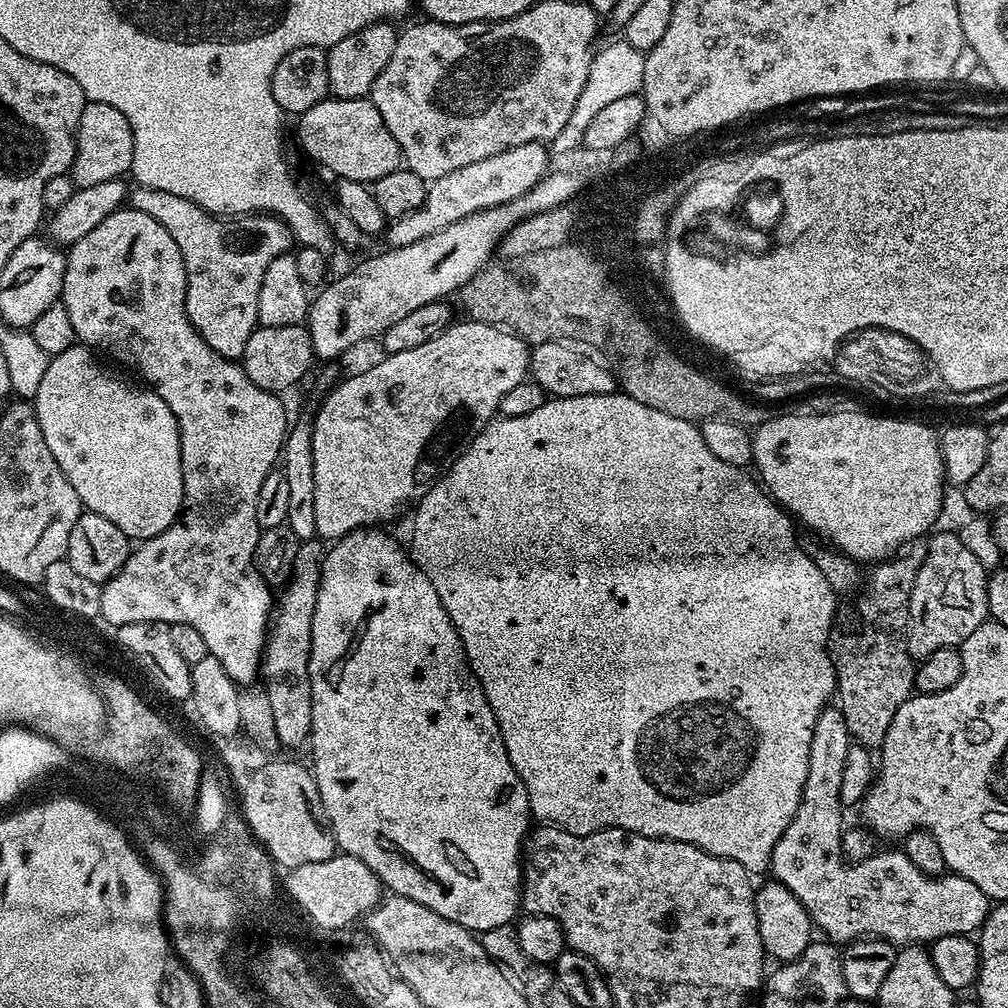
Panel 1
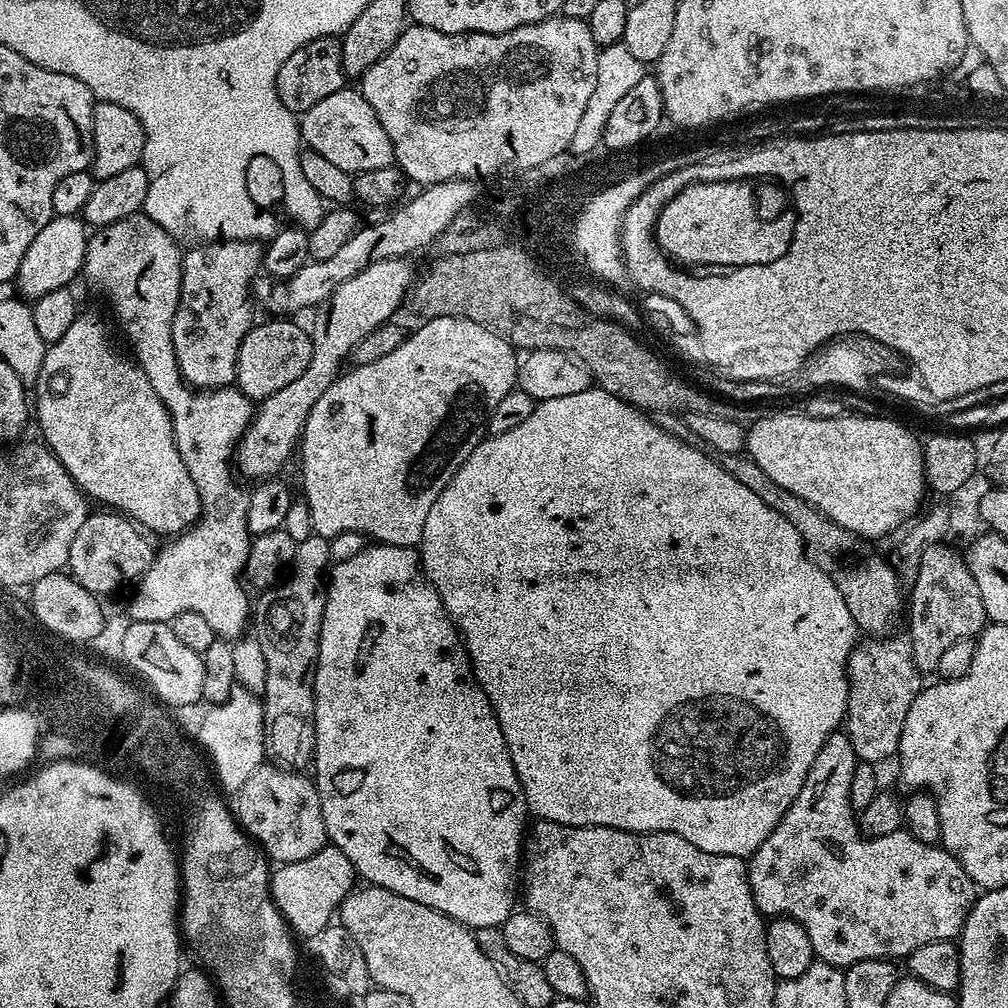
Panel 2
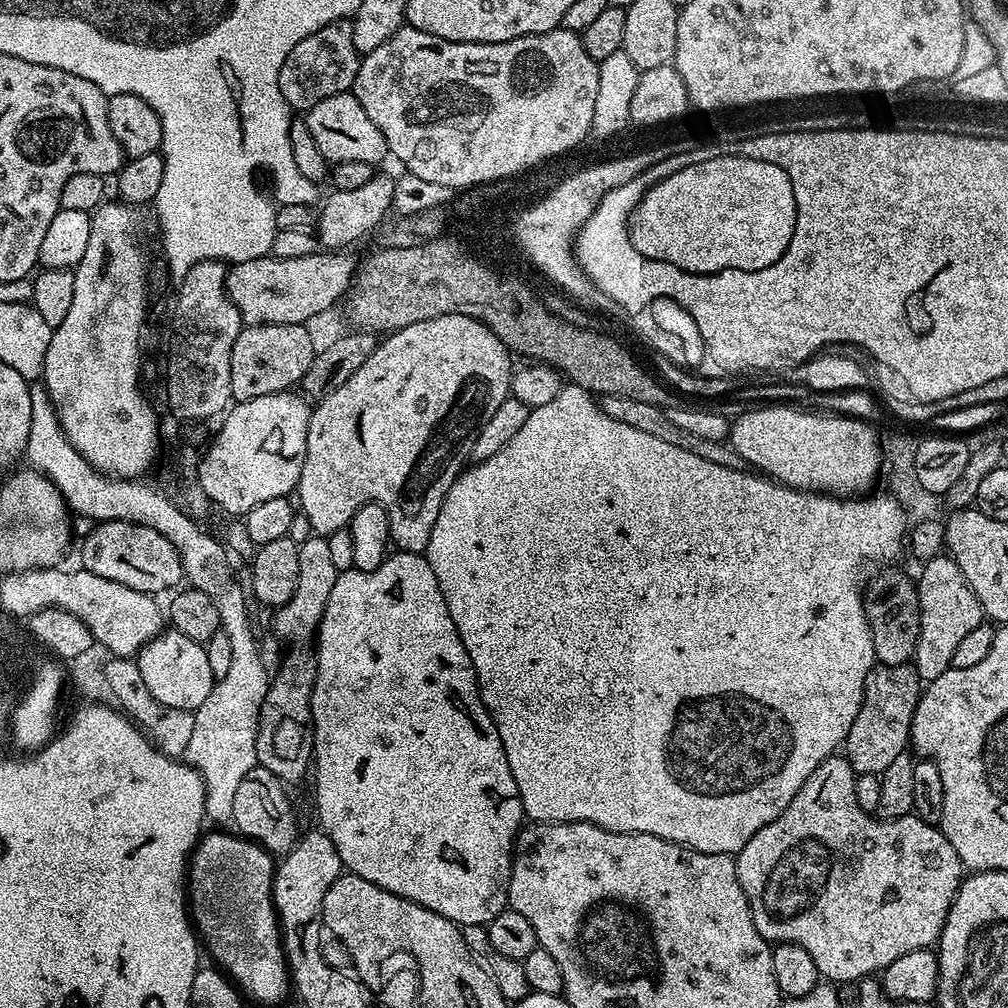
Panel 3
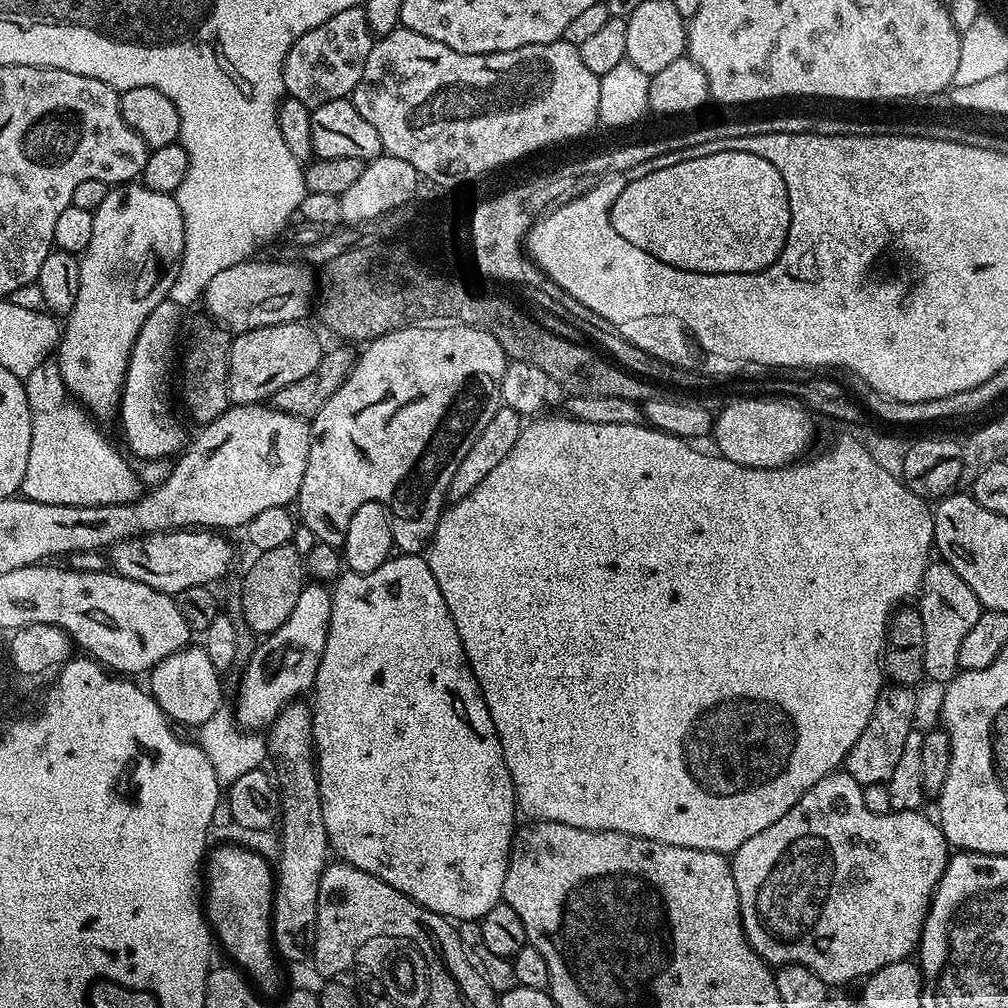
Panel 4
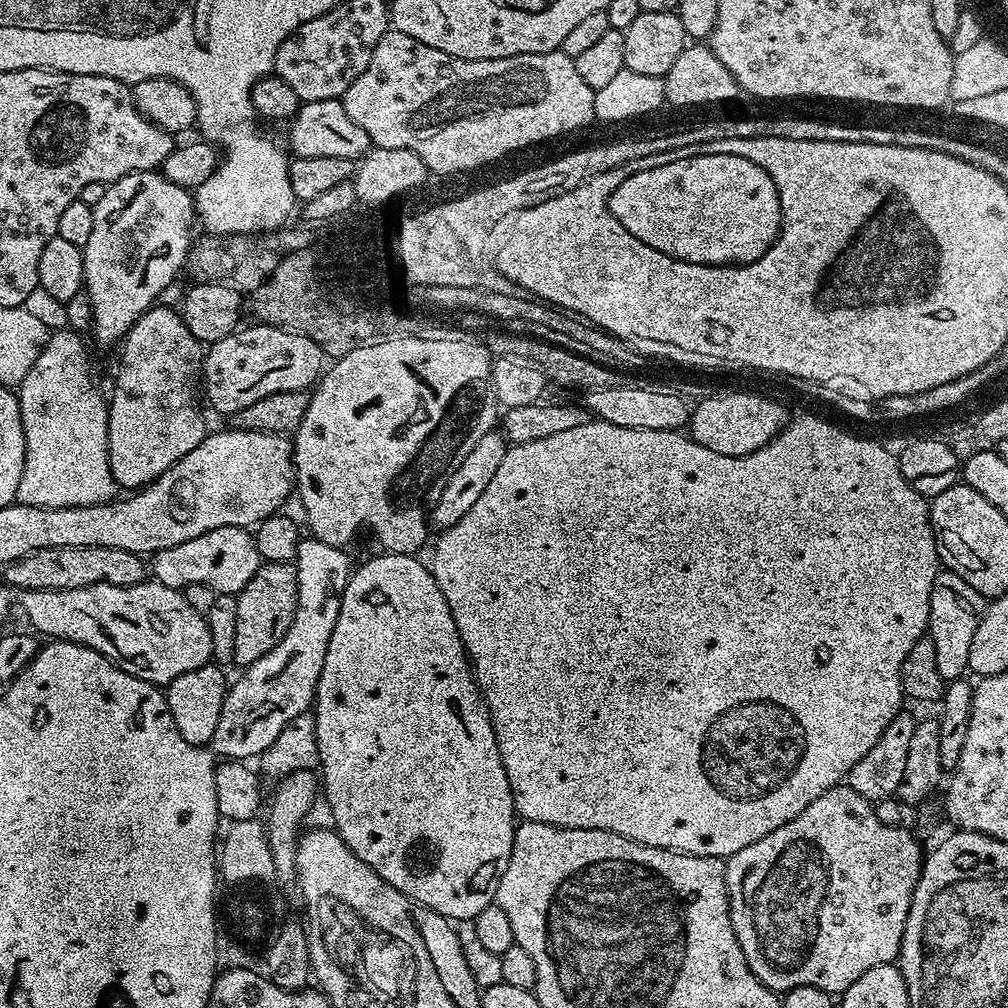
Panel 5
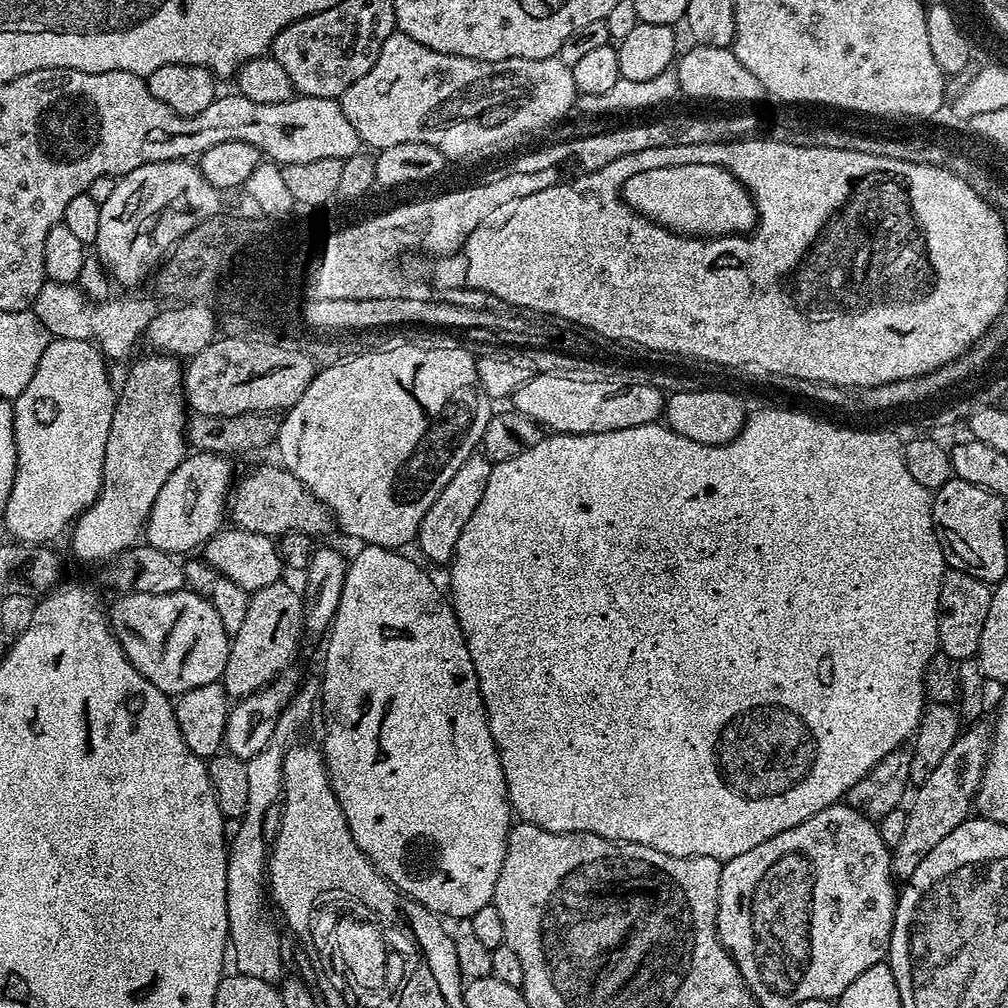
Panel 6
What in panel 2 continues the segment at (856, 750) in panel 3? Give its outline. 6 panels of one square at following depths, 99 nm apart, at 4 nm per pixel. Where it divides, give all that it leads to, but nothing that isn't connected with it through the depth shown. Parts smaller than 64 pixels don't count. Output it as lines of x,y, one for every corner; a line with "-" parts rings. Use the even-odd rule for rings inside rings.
896,635
861,639
848,659
846,731
857,761
873,766
899,753
906,710
910,710
910,702
922,687
922,673
912,657
912,645
903,635

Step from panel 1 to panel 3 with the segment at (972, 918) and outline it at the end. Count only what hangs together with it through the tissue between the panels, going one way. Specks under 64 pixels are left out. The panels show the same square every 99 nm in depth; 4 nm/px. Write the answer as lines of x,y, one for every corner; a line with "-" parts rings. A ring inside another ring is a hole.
843,755
827,756
818,766
818,770
814,770
814,774
806,778
802,790
794,794
790,806
786,806
781,816
767,824
762,830
758,830
758,834
754,834
754,838
750,838
750,842
746,842
746,846
742,846
742,850
734,856
738,882
748,899
750,914
754,918
754,926
758,934
762,934
762,938
773,945
797,944
802,946
802,950
806,950
806,954
814,958
814,966
818,966
821,977
837,985
848,983
851,985
853,982
875,977
883,973
884,968
890,966
890,962
894,962
894,958
902,958
902,954
910,954
910,950
932,948
939,941
946,922
946,914
950,914
950,906
966,875
965,866
958,858
954,846
950,846
950,842
937,825
922,822
914,814
897,820
882,820
864,812
862,806
858,806
858,798
854,798
857,775

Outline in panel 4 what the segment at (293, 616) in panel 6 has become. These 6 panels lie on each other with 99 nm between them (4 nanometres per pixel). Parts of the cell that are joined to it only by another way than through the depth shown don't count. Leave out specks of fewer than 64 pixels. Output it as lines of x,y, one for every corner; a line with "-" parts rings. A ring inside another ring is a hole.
291,543
286,546
277,546
275,550
261,552
255,558
257,560
249,566
248,573
244,576
244,585
240,588
240,604
244,607
244,620
248,623
249,630
257,632
257,637
263,638
274,630
278,630
278,626
282,626
282,622
290,618
290,610
294,610
294,602
298,602
298,598
305,595
306,560

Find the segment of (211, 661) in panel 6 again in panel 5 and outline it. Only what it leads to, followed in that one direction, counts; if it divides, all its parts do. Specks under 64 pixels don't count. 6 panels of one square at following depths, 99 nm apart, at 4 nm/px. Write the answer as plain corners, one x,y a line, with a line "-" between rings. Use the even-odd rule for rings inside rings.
154,578
134,586
95,584
74,590
21,591
19,596
21,610
32,619
41,637
85,644
126,674
157,686
167,686
174,678
212,660
205,613
194,610
181,589
160,584

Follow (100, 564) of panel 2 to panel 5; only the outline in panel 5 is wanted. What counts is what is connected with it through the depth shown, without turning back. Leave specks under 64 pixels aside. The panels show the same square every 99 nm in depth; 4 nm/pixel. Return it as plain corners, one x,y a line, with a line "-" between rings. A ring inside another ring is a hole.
222,526
155,553
150,560
150,572
157,582
171,588
182,590
191,584
201,584
219,595
236,596
254,578
261,563
255,535
249,529

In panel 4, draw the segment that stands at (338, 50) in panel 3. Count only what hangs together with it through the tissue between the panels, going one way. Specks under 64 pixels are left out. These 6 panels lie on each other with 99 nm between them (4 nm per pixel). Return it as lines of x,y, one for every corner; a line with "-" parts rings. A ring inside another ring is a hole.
363,7
342,8
333,16
326,16
322,26
314,26
314,30
306,30
294,46
288,48
286,62
280,66
280,80
282,88
289,97
298,99
306,107
313,109
326,102
343,100
351,97
352,91
358,86
362,78
362,70
366,70
366,58
370,58
370,50
374,43
374,33
370,30
370,22
366,22

